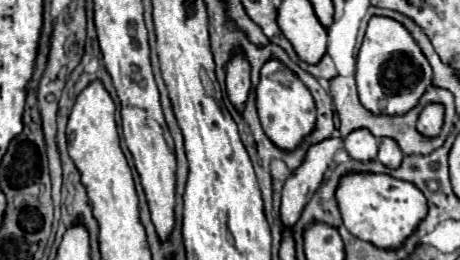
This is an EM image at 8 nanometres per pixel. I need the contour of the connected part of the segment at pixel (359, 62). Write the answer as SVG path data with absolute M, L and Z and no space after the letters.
M374 16L368 22L368 30L356 58L356 84L360 104L366 110L384 116L404 116L418 104L426 88L432 84L432 68L400 22Z

